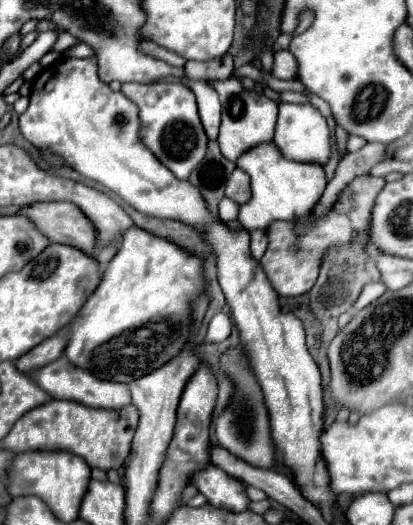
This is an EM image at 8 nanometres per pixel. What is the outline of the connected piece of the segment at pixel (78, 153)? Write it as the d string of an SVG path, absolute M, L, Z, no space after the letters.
M96 56L82 60L60 58L44 68L32 84L30 106L20 116L20 132L30 144L60 156L70 168L102 184L138 212L188 224L210 244L216 256L218 282L240 330L240 340L252 372L264 392L272 422L272 438L282 450L284 462L294 472L304 498L318 506L332 504L336 496L328 488L328 472L318 442L322 432L320 372L306 348L302 322L292 312L284 314L280 310L276 290L268 284L268 276L264 276L260 262L252 258L248 230L228 228L228 224L210 212L208 202L196 186L176 180L176 176L156 160L140 138L138 106L132 104L122 90L114 92L100 80Z

